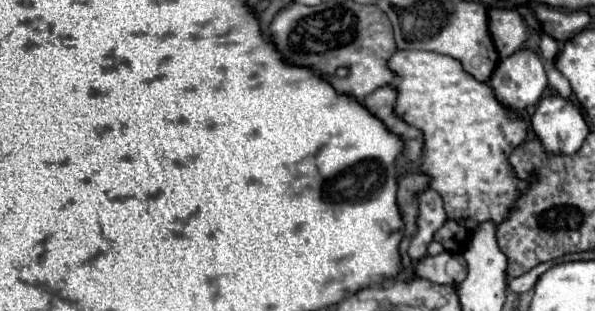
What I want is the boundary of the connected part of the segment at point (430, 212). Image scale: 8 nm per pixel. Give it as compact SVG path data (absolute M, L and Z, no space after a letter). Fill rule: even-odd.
M427 189L419 195L419 211L421 211L419 219L417 219L419 231L409 245L409 257L413 261L427 255L427 245L433 241L435 231L439 231L447 221L447 215L443 209L443 199L433 189Z

